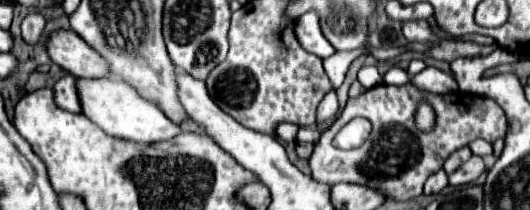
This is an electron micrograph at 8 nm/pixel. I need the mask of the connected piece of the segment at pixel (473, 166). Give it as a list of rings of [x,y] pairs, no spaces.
[[[471,156],[465,164],[461,164],[453,174],[449,174],[449,184],[451,186],[461,186],[477,180],[481,172],[485,170],[485,162],[481,156]]]

